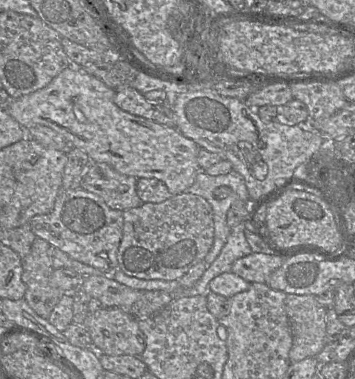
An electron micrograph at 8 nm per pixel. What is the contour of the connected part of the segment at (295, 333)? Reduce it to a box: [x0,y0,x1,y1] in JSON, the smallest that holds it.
[284,294,327,363]

